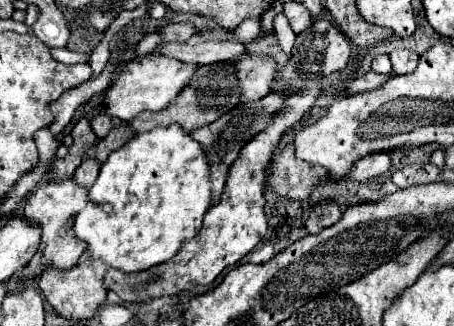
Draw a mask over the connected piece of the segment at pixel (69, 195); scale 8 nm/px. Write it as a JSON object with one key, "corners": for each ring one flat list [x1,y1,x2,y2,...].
{"corners":[[64,179,64,181,50,181,42,187,36,187,28,197,26,197,26,207,24,207,24,217,32,223,42,225,42,243,34,259,28,263,24,269,22,277,34,277,40,275,40,271,58,267,58,269,70,269,78,263,80,255,86,251,86,243,76,239,74,235,74,215,88,203,88,189,76,183,74,179]]}

